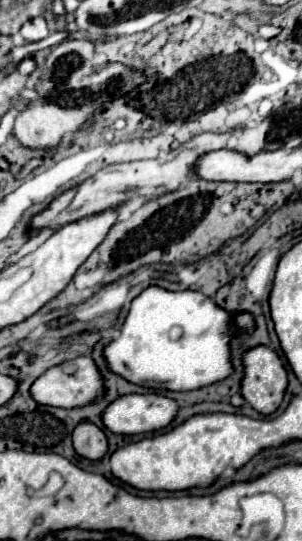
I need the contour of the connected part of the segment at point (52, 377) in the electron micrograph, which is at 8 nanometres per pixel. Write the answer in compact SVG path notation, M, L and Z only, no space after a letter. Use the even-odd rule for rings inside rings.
M79 356L75 360L67 360L59 366L53 366L43 376L39 376L35 384L31 386L31 396L39 404L49 404L49 406L59 406L59 408L79 408L101 398L103 394L105 394L103 376L91 356Z

